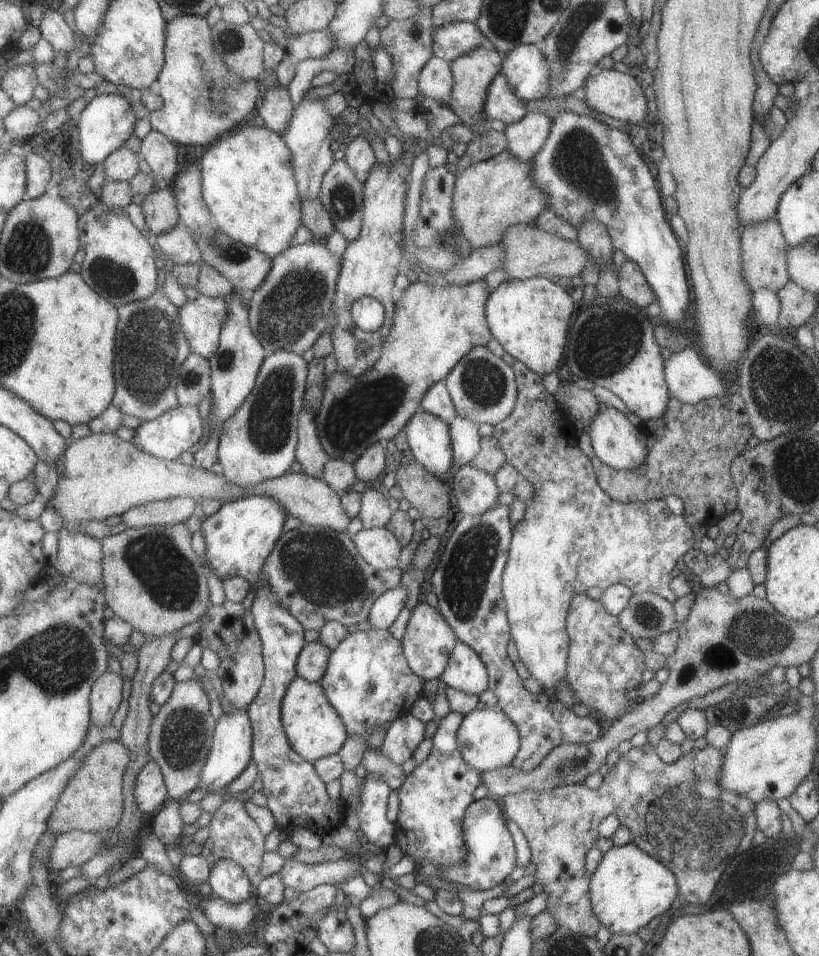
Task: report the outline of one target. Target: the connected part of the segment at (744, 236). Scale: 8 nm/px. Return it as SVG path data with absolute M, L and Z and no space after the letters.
M774 216L771 219L748 225L741 228L740 236L740 272L742 280L747 284L749 291L755 293L761 288L773 292L783 287L788 282L786 272L785 248L787 244L780 232Z

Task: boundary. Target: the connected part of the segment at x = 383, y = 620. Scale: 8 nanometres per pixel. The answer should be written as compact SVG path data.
M399 586L381 594L368 610L368 624L370 629L388 631L388 627L395 621L399 612L404 607L406 593Z

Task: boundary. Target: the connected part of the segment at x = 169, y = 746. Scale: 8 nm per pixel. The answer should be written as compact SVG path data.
M198 679L176 684L170 700L154 717L149 738L149 755L162 768L167 789L172 798L180 801L194 793L202 782L203 770L210 758L217 722L211 714L211 700Z

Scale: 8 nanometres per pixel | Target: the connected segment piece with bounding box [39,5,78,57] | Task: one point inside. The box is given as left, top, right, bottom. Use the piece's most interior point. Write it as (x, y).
(54, 29)

